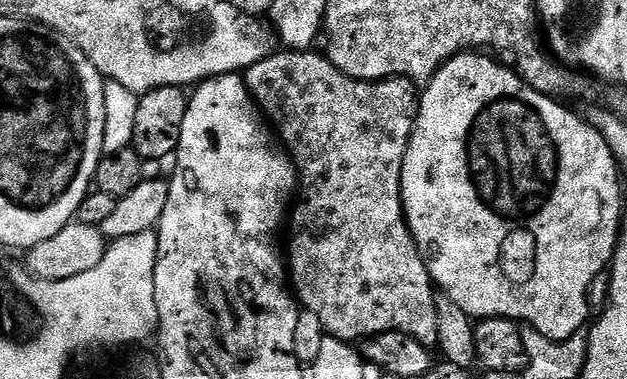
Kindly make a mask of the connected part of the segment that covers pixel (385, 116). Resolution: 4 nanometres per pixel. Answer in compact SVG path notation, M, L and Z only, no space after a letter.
M277 51L268 57L264 57L259 63L255 63L244 74L243 80L248 86L253 101L259 106L260 112L270 121L281 125L281 137L279 141L291 156L298 174L301 174L302 189L296 198L298 205L294 213L291 225L297 229L297 237L289 241L289 257L287 255L287 269L291 274L291 285L299 298L300 304L306 310L318 316L319 323L324 332L330 337L337 337L341 341L350 343L360 342L362 339L373 338L378 333L403 332L408 336L420 338L421 329L436 326L437 324L437 299L433 278L429 276L421 252L417 244L413 242L413 233L409 230L409 223L405 219L405 211L401 203L401 168L405 158L406 139L413 134L415 120L415 93L410 88L408 77L390 77L388 81L366 83L351 79L339 71L329 61L328 56L315 53L316 51L292 52Z

